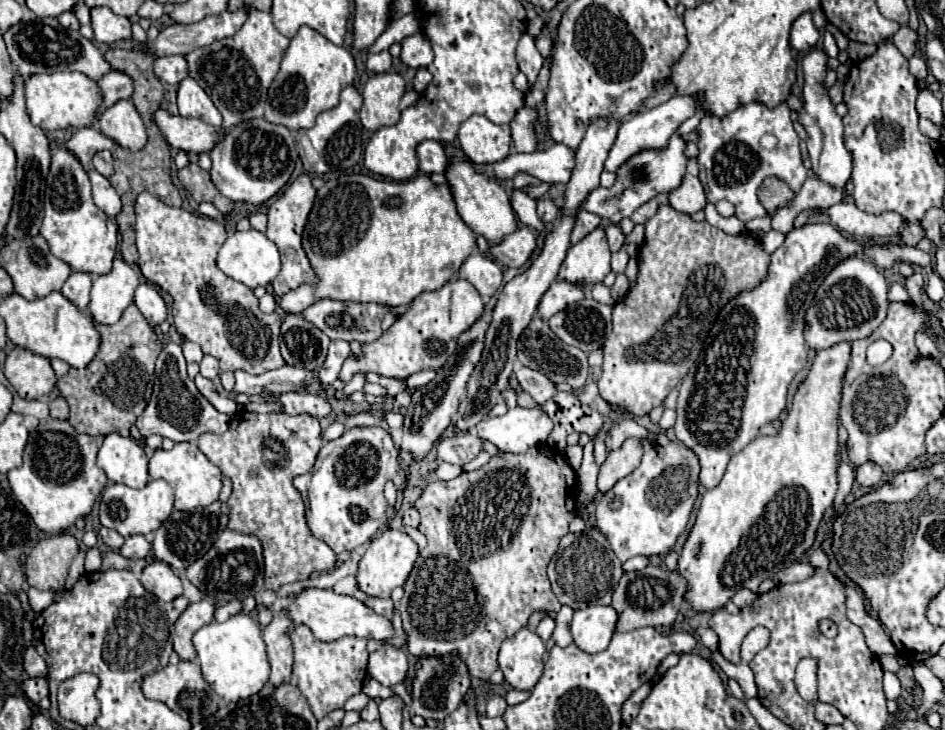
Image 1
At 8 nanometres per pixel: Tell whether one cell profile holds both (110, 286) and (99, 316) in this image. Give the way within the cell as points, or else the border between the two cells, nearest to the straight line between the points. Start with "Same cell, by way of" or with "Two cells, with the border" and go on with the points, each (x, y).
Same cell, by way of (100, 301)

